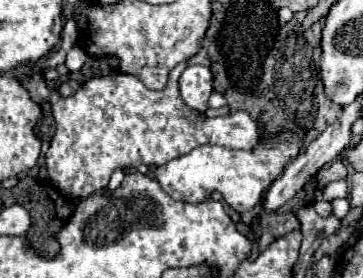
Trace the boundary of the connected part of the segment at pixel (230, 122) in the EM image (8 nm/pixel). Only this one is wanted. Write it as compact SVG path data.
M179 63L169 71L165 89L151 91L135 75L103 75L81 85L77 93L63 99L51 91L41 77L25 81L17 77L31 99L51 103L55 117L55 135L45 153L45 167L55 185L73 197L89 197L107 187L115 169L139 165L165 165L167 161L189 153L191 149L215 143L229 149L253 149L259 141L259 127L247 111L235 111L231 117L207 119L199 111L185 105L179 95L177 79L187 63Z

